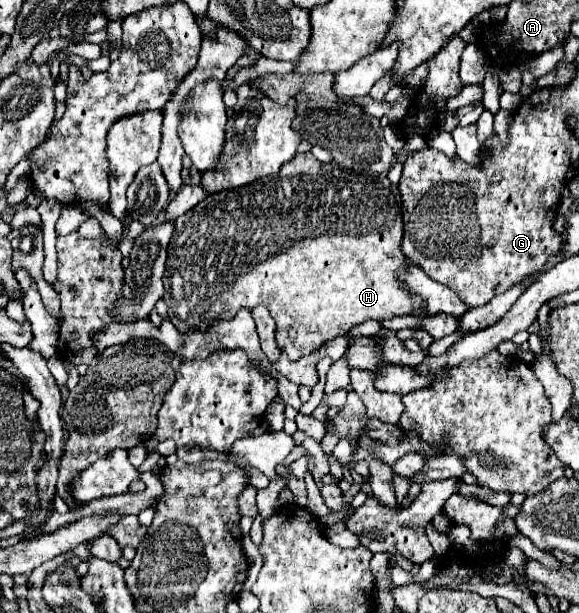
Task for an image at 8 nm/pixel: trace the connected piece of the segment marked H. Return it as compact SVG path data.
M296 154L290 162L286 162L278 174L272 178L260 178L248 186L234 188L234 190L222 190L216 194L210 194L206 200L196 204L192 210L176 218L176 230L168 246L168 260L166 260L166 272L162 276L164 280L164 302L168 304L168 318L174 322L174 326L180 332L188 330L208 330L214 320L228 320L234 318L240 308L254 308L258 304L266 306L276 322L276 342L282 352L288 354L292 362L300 360L302 356L318 350L326 342L334 340L336 336L346 336L354 326L362 324L364 320L388 320L394 316L408 316L416 314L424 308L424 300L418 294L412 294L400 286L400 272L410 264L410 260L404 256L400 244L404 238L404 222L402 222L402 196L398 186L394 186L386 176L368 176L360 178L360 174L344 172L334 164L320 164L316 158L308 158L306 154Z

